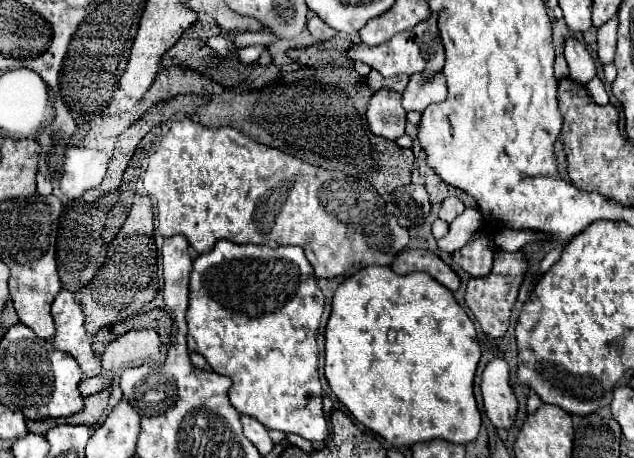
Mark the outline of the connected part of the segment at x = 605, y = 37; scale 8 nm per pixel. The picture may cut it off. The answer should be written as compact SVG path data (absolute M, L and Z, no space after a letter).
M612 18L598 30L598 60L602 66L614 62L616 28L618 28L618 18Z

